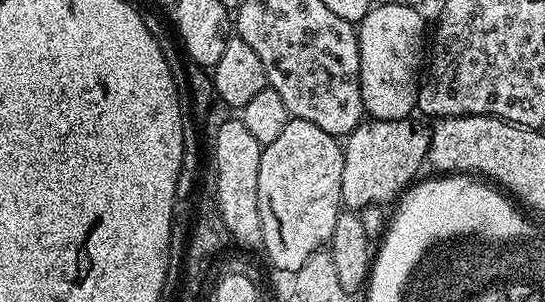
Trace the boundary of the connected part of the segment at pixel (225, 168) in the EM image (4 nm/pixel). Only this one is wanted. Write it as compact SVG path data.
M229 119L214 130L216 146L212 149L212 161L216 164L215 208L220 210L222 222L228 228L233 242L244 249L259 250L263 246L262 223L258 215L258 163L261 146L250 130L239 119Z

